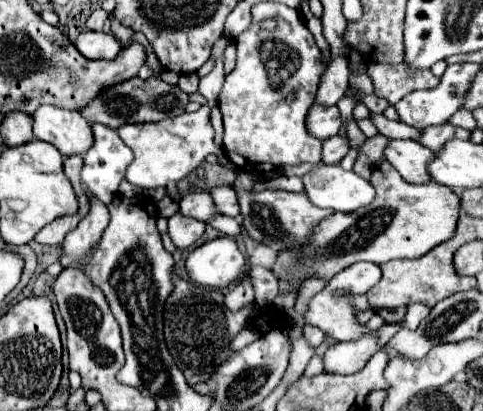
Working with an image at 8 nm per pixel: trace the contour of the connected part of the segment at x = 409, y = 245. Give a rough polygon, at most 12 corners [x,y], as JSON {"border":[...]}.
{"border":[[375,163],[371,205],[333,213],[273,271],[299,289],[455,235],[451,189]]}

